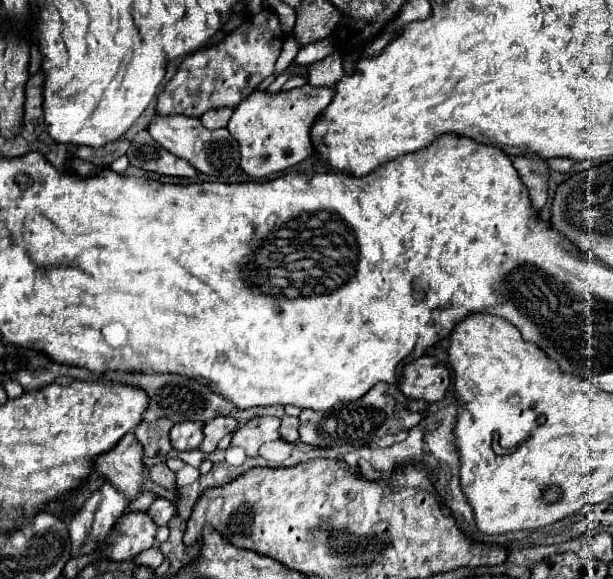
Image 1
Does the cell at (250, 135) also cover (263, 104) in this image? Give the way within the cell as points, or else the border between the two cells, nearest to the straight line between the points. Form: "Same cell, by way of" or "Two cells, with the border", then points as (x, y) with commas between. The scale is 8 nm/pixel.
Same cell, by way of (240, 121)

